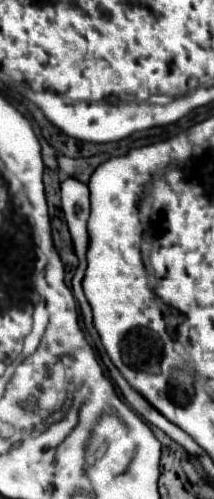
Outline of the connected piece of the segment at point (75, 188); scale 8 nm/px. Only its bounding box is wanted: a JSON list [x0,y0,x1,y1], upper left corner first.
[61,178,91,330]

